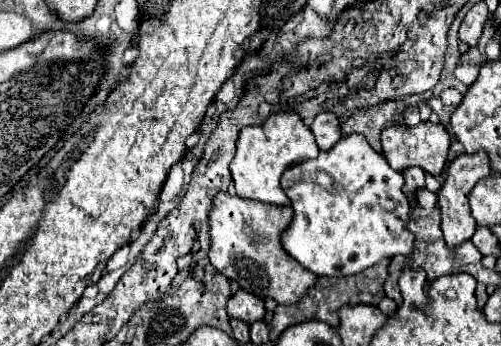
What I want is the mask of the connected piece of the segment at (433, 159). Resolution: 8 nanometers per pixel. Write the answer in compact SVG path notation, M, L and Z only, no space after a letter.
M421 121L415 127L405 127L405 125L391 125L381 131L381 147L387 163L395 171L403 171L407 167L421 167L423 171L431 175L439 175L447 163L447 151L449 151L449 133L441 123L431 123L431 121Z

